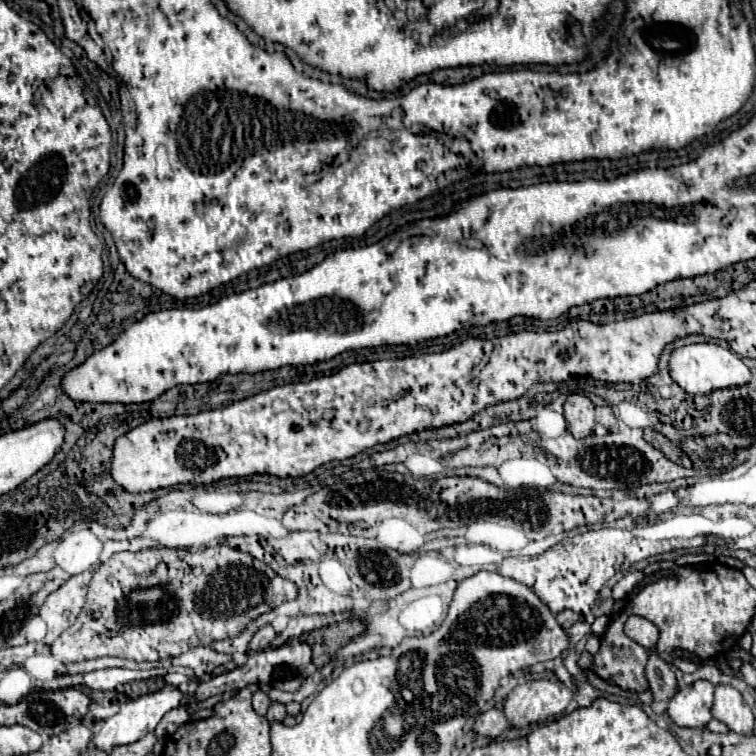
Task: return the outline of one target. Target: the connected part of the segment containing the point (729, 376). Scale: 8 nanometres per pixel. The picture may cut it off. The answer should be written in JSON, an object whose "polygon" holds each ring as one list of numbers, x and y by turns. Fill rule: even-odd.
{"polygon":[[712,342,688,344,682,348,676,348,670,356,670,376,688,394,710,394,720,388,744,386,752,380,748,366,742,362,742,358,736,352,722,348,718,344,712,344]]}

